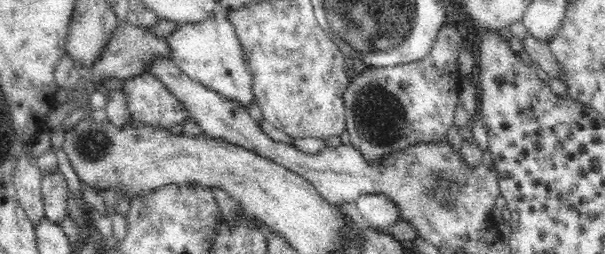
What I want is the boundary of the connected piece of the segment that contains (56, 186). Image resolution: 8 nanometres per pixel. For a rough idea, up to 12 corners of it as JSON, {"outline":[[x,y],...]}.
{"outline":[[42,174],[45,218],[59,224],[67,211],[67,180]]}

